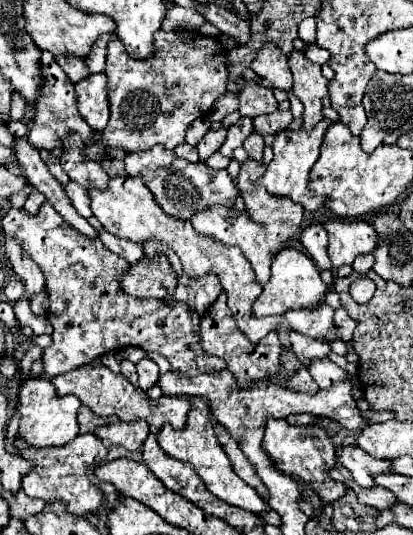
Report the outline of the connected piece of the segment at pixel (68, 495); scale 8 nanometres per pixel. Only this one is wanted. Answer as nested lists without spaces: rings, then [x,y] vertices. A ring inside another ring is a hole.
[[[84,433],[74,437],[68,445],[64,447],[46,447],[46,449],[24,449],[24,451],[16,451],[20,453],[26,461],[30,461],[34,467],[30,473],[24,475],[22,479],[22,489],[30,495],[30,497],[40,497],[48,503],[52,501],[64,501],[68,505],[68,511],[78,513],[78,515],[86,515],[86,513],[96,513],[102,505],[102,491],[88,479],[88,469],[98,467],[108,449],[102,445],[102,441],[98,437],[94,437],[94,433]]]

